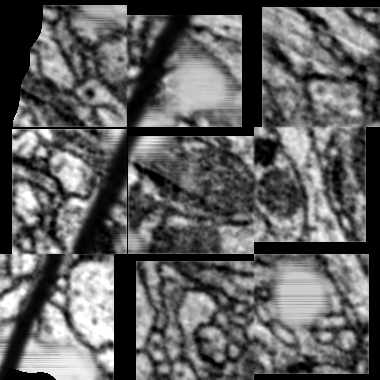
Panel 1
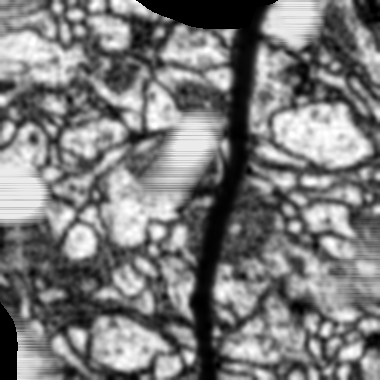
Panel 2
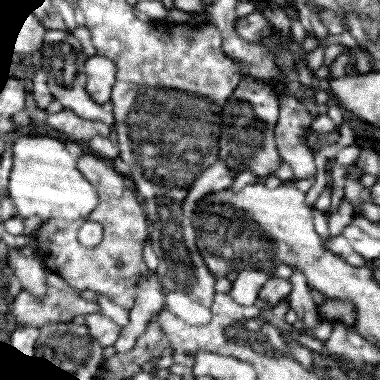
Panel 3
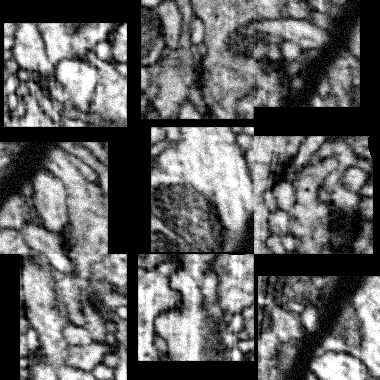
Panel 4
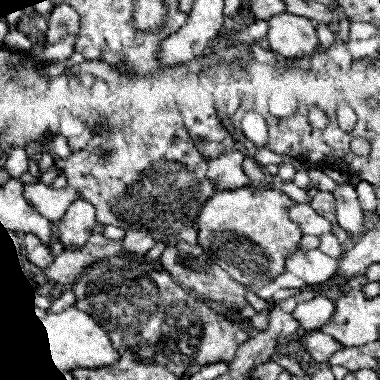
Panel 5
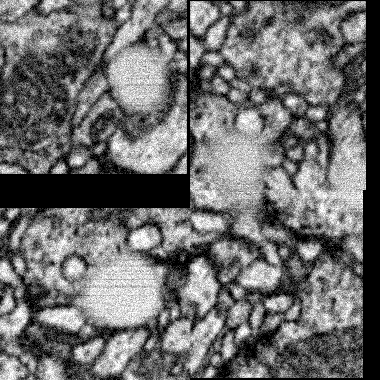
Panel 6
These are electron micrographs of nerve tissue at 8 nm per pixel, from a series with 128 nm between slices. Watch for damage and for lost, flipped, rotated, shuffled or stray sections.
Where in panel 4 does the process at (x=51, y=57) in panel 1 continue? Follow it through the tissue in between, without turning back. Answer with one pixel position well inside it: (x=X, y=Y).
(x=29, y=53)

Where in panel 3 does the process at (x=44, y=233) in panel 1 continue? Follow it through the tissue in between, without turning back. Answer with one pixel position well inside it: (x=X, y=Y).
(x=30, y=273)

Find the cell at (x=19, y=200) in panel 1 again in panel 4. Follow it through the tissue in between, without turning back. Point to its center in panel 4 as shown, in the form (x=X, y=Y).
(x=172, y=19)

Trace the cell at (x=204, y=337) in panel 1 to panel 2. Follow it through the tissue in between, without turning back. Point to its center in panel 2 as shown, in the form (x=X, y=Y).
(x=341, y=250)

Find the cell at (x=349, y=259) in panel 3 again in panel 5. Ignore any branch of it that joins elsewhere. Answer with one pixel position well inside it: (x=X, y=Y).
(x=367, y=201)

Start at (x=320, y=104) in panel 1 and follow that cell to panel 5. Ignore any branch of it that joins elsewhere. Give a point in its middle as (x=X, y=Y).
(x=292, y=36)

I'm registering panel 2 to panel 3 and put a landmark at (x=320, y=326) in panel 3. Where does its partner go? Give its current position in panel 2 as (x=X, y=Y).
(x=60, y=114)

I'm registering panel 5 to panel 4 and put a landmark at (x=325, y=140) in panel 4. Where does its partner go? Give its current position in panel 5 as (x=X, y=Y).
(x=103, y=78)

